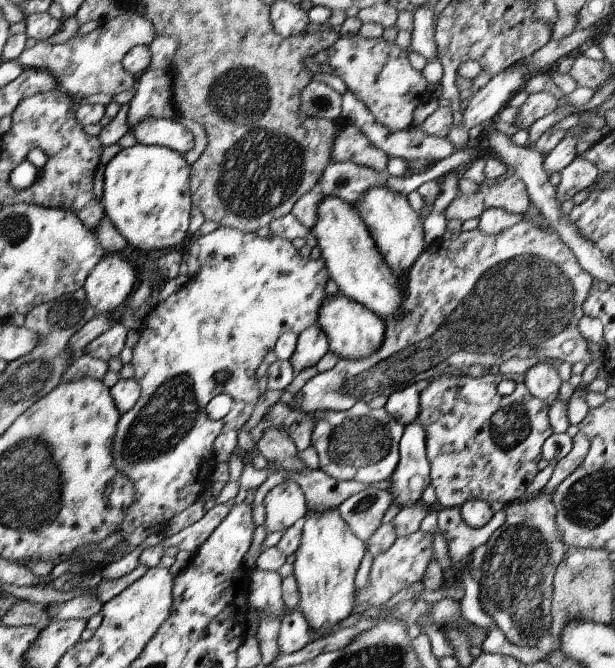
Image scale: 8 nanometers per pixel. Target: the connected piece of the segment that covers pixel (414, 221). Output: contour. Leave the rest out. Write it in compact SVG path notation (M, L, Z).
M371 188L353 208L361 214L379 254L385 260L385 266L399 278L405 270L409 272L411 266L417 262L419 254L425 250L423 244L423 220L417 212L413 212L407 204L407 198L403 194L397 194L389 188Z

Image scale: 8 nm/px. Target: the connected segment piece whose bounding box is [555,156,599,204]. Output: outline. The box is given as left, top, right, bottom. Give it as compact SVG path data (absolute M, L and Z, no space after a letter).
M575 156L575 160L569 162L561 170L561 178L555 188L555 200L559 204L563 204L565 200L571 200L577 192L587 190L597 180L597 176L599 176L599 172L589 160Z

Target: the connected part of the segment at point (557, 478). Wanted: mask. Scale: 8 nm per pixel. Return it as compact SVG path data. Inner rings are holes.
M577 432L573 436L573 446L571 450L555 464L553 468L553 474L549 478L549 482L545 484L545 492L547 494L553 494L553 490L571 474L575 472L575 468L579 468L579 464L583 462L583 458L587 456L589 452L589 438L583 434L583 432Z

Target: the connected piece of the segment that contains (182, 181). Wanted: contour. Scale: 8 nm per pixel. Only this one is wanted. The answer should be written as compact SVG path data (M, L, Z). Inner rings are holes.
M135 144L109 160L103 174L105 218L119 230L121 242L153 256L175 250L189 230L191 218L191 166L175 150Z

